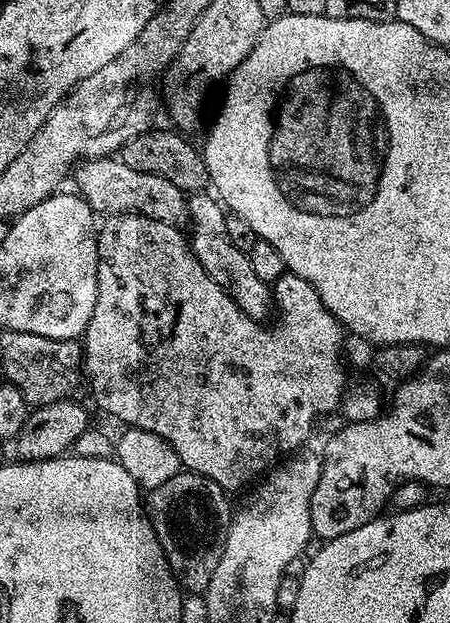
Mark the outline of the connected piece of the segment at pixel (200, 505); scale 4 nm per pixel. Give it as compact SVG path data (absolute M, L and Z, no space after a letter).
M180 472L166 483L148 491L149 523L155 528L155 536L165 550L165 559L169 562L169 569L177 579L178 586L189 594L204 595L223 556L231 517L231 507L229 508L229 502L225 498L228 498L226 491L219 484L215 484L215 480L192 472Z

